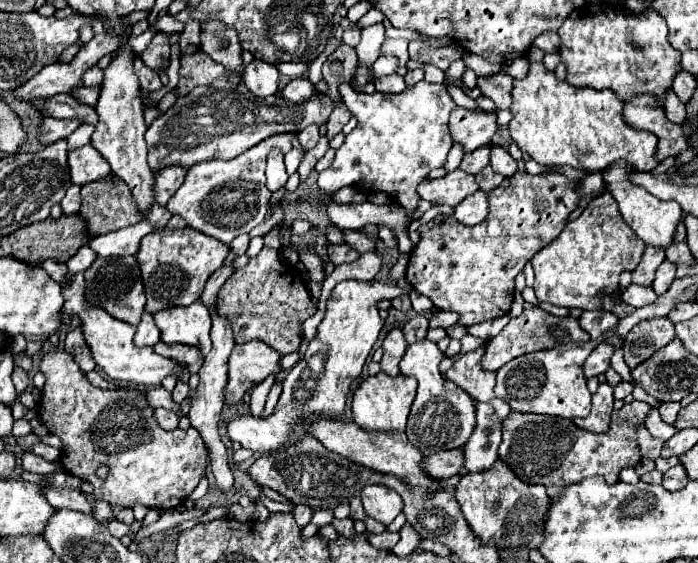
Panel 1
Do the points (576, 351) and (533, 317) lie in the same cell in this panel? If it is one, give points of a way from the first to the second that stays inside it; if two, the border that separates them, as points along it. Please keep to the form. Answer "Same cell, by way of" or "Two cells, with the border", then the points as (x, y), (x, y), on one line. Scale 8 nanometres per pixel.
Two cells, with the border (496, 371), (506, 366), (507, 362), (510, 362), (513, 358), (518, 358), (523, 356), (523, 354), (545, 351), (567, 342), (586, 342), (590, 339)

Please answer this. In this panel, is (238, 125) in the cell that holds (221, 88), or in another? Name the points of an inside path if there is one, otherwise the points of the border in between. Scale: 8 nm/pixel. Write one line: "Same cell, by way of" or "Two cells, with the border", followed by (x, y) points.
Same cell, by way of (234, 106)

